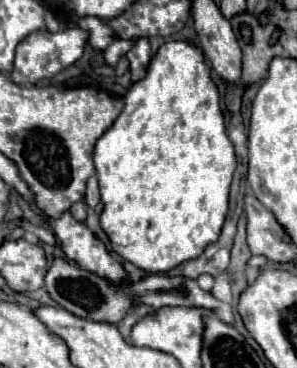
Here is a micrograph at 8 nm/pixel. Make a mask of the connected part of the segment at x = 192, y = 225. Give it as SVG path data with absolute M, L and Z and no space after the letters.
M166 42L160 46L146 76L130 86L124 102L124 110L98 138L94 148L94 166L100 182L100 198L104 202L100 226L112 250L122 260L150 274L164 274L194 260L208 244L218 240L228 212L228 190L236 156L226 134L218 88L210 78L204 54L188 42Z

